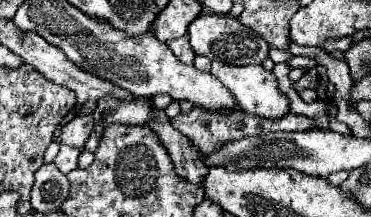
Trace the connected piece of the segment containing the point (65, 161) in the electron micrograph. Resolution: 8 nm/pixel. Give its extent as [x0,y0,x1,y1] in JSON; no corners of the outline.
[54,144,82,174]

